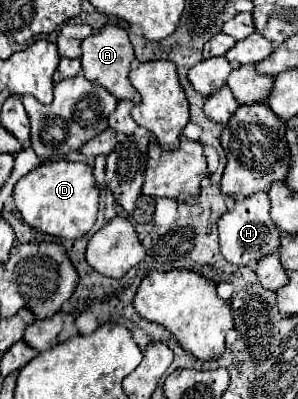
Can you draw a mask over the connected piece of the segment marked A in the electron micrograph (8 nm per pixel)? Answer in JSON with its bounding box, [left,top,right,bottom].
[81,25,141,103]

